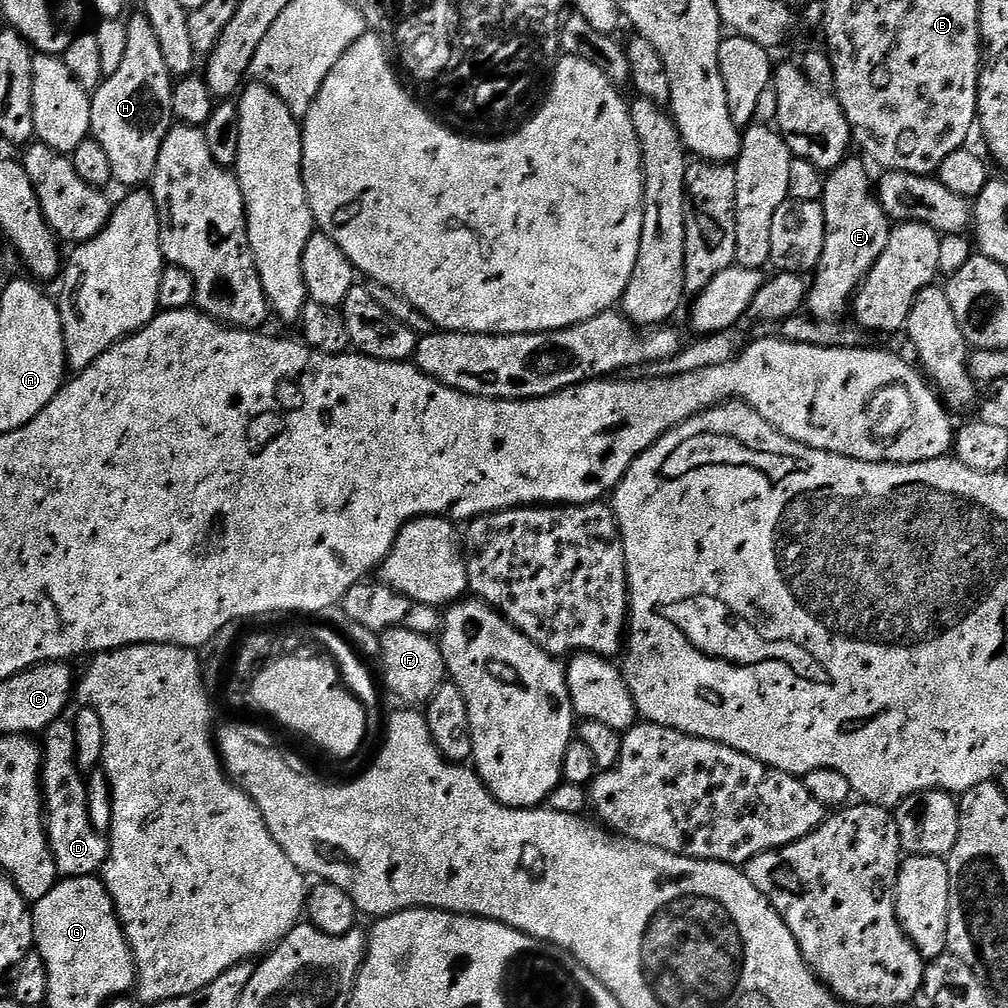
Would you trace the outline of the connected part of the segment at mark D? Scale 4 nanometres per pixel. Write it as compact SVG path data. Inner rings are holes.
M68 718L53 722L42 734L42 767L40 787L44 793L44 826L48 830L50 850L54 854L57 873L65 876L94 876L103 869L108 861L109 837L104 836L92 825L92 816L88 813L88 788L84 785L85 773L81 772L76 761L75 726Z

